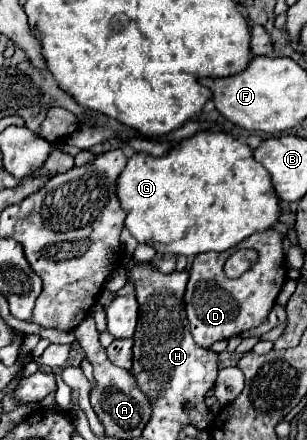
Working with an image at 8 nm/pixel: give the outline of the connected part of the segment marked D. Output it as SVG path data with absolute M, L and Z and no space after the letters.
M275 229L255 233L249 237L249 249L259 251L259 259L239 279L227 279L223 273L225 261L237 251L235 247L221 255L205 253L193 259L185 291L185 311L191 323L191 335L197 345L211 347L221 339L237 337L251 327L261 325L275 305L275 299L287 279L287 263L281 249L281 235Z

